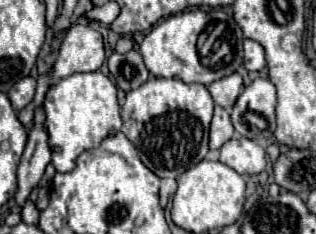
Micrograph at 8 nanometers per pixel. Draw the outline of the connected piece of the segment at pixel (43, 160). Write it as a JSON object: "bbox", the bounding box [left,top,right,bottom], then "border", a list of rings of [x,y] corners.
{"bbox":[16,108,50,206],"border":[[[36,108],[34,112],[34,128],[28,132],[28,144],[22,154],[20,166],[18,166],[18,190],[16,190],[16,204],[24,206],[30,192],[38,186],[44,168],[50,164],[50,146],[48,136],[44,130],[44,112],[42,108]]]}

